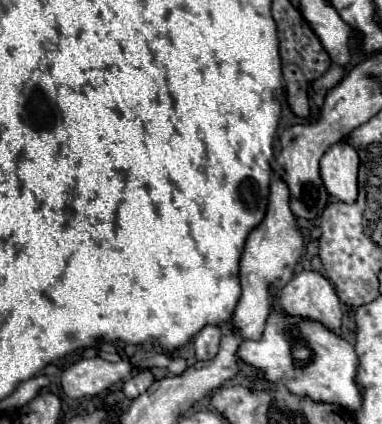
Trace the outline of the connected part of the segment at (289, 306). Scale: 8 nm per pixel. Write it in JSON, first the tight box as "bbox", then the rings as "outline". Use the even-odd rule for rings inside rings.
{"bbox":[279,271,343,331],"outline":[[[303,271],[295,275],[279,293],[281,313],[287,317],[301,317],[319,321],[329,331],[339,331],[343,321],[341,301],[335,287],[317,271]]]}

